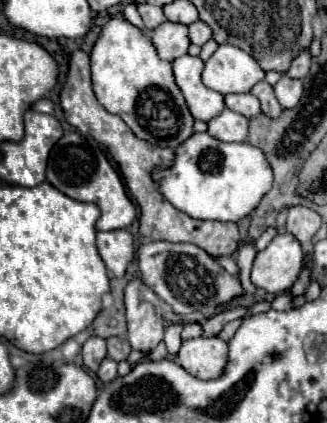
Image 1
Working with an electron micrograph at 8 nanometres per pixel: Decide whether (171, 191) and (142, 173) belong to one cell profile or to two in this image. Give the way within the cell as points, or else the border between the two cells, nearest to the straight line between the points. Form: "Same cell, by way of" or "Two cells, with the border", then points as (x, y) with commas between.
Two cells, with the border (174, 150), (174, 160), (169, 167), (157, 166), (153, 170), (152, 175), (156, 189), (178, 211), (183, 211), (194, 219), (217, 221)

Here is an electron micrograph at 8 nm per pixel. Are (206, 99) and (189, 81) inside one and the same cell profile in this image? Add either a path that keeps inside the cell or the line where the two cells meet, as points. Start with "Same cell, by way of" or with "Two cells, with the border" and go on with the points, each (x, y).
Same cell, by way of (196, 91)

